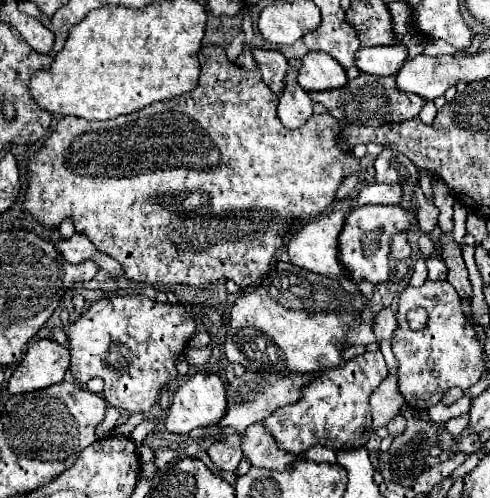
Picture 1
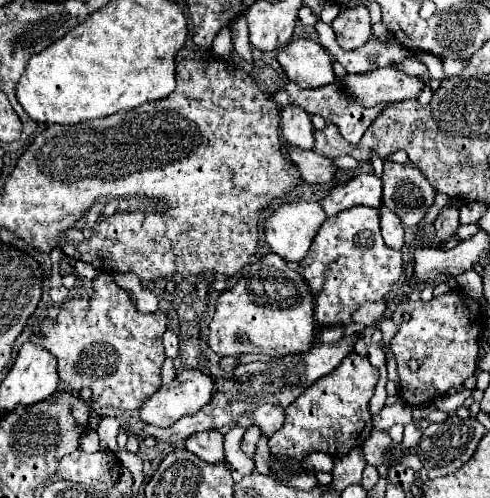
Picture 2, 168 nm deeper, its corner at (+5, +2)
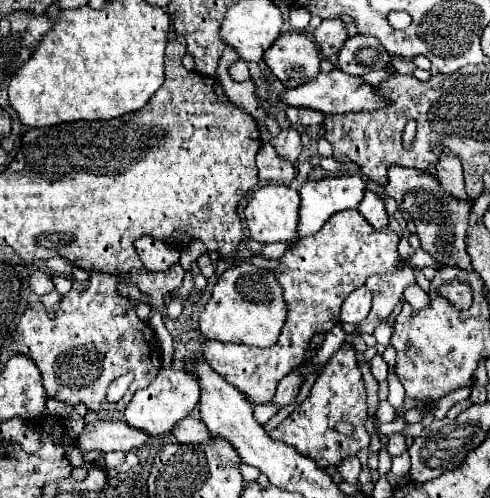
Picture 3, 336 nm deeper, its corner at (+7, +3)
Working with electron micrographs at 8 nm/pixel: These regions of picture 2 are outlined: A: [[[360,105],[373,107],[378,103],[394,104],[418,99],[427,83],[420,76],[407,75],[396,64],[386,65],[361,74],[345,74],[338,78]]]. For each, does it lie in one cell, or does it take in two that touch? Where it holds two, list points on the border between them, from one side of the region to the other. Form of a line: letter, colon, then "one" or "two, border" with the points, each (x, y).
A: one

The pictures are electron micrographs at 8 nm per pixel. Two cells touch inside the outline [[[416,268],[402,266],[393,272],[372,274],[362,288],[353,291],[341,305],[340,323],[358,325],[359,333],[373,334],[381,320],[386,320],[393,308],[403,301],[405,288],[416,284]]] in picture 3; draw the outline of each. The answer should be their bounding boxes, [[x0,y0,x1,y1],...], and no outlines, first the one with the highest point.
[[358,266,416,334],[340,287,372,324]]

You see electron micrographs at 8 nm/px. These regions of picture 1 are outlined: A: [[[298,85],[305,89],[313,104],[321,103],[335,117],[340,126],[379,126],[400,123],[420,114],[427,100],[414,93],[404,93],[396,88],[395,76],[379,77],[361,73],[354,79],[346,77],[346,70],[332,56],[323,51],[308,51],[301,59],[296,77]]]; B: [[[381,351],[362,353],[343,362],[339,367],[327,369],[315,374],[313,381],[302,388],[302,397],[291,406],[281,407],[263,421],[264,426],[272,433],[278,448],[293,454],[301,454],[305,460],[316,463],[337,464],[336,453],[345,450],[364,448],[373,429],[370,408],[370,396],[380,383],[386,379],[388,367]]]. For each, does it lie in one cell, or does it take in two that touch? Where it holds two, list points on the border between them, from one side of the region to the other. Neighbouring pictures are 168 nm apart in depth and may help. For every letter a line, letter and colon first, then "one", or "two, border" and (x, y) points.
A: two, border (348, 79), (342, 86), (337, 88), (310, 90), (308, 92)
B: two, border (336, 452), (326, 446), (312, 445), (301, 454)

